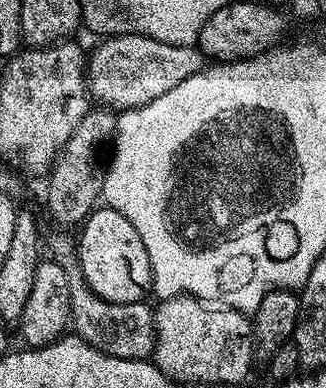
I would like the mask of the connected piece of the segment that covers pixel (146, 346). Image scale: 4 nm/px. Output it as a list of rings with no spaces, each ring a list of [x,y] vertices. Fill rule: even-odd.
[[[54,235],[48,239],[49,258],[68,277],[70,294],[70,321],[73,334],[79,335],[98,352],[125,359],[144,359],[153,354],[154,314],[147,302],[108,303],[99,297],[86,283],[84,273],[78,264],[78,248],[75,240],[66,235]]]

